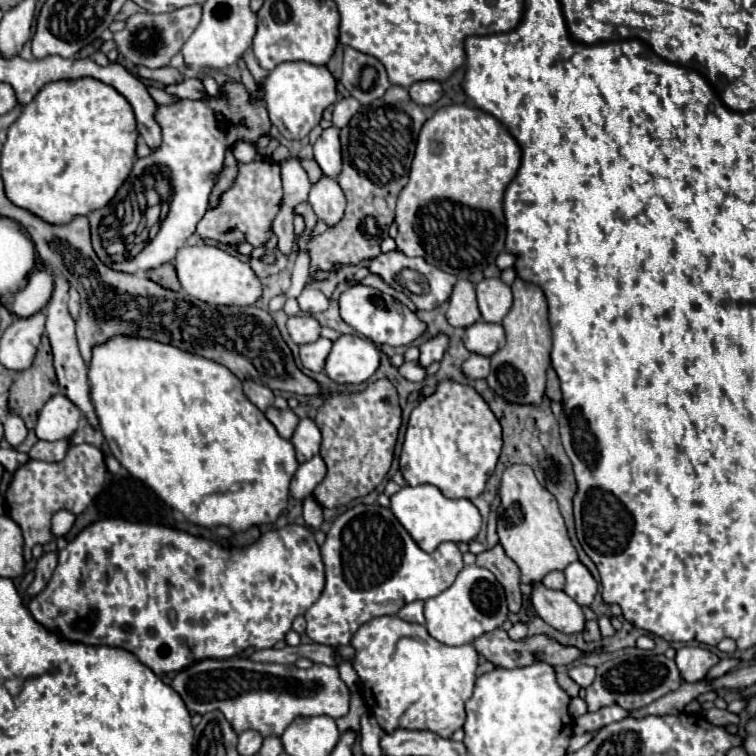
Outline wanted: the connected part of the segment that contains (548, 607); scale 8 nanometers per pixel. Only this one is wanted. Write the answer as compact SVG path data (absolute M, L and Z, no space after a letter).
M535 584L531 604L539 618L565 634L581 634L585 630L585 614L581 606L563 590L545 590Z

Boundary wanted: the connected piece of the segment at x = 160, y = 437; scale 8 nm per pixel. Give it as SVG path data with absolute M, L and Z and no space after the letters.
M115 334L115 336L107 338L103 344L93 346L93 356L91 356L91 364L89 364L89 386L91 386L91 402L97 412L101 432L103 432L113 456L135 478L139 478L141 482L151 486L151 490L155 490L157 496L167 506L179 510L193 524L207 526L207 528L215 528L215 526L223 524L223 526L229 526L231 530L239 532L239 530L247 530L249 526L257 526L257 524L273 524L277 520L277 516L281 514L281 510L287 506L289 482L299 466L297 458L295 458L295 448L289 440L281 438L277 434L275 426L265 418L265 414L261 410L257 410L257 406L245 398L245 394L241 390L241 380L233 372L229 372L225 366L221 366L213 360L207 360L203 356L179 350L171 344L161 344L151 338Z

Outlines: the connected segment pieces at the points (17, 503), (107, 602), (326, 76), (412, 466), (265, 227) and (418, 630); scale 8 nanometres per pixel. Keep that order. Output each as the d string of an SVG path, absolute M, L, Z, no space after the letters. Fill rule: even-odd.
M73 444L69 446L61 462L41 462L29 460L13 472L11 484L5 492L7 514L21 526L25 538L25 562L29 562L31 548L37 542L53 542L55 534L51 532L51 516L57 510L69 510L81 514L89 502L97 496L105 482L107 466L103 452L91 444Z
M107 518L107 520L97 520L97 522L89 524L87 528L83 528L75 536L75 540L71 540L59 552L59 562L57 562L57 568L55 568L49 584L39 596L35 596L29 602L29 612L45 630L59 634L63 640L81 642L81 644L87 644L87 646L123 648L123 650L135 654L139 658L139 662L145 664L147 668L151 668L155 674L165 674L165 672L183 670L189 662L203 660L203 658L231 658L231 656L243 654L249 648L255 648L255 650L273 648L277 642L285 640L287 632L291 630L291 622L295 620L295 616L305 614L307 608L317 602L317 598L321 596L323 588L325 588L325 566L323 566L323 560L321 560L319 546L317 546L317 542L313 538L313 532L307 526L287 524L287 526L279 528L279 530L269 530L269 532L261 534L261 538L255 540L251 546L245 546L245 548L223 548L223 546L219 546L219 544L215 544L211 540L197 538L197 536L191 536L191 534L181 532L181 530L173 530L173 528L165 528L165 526L153 526L153 524L137 524L137 522L127 522L127 520L119 520L119 518ZM197 624L205 624L205 628L201 628L203 632L201 632L199 642L189 640L191 638L191 630Z
M283 62L269 72L265 80L265 102L269 106L269 118L273 126L289 140L305 138L319 122L327 106L337 100L337 82L327 66L315 66L311 62Z
M441 380L435 392L431 396L425 396L409 416L409 426L401 452L401 474L409 486L433 484L447 498L473 500L485 490L485 484L497 466L501 448L503 448L501 424L491 412L489 404L483 400L483 396L473 386L459 384L455 380Z
M253 160L251 164L239 164L239 176L235 186L221 196L221 204L217 208L209 208L205 218L197 224L197 234L205 240L217 240L223 244L237 246L241 242L251 242L253 246L269 240L271 222L279 212L279 202L283 198L283 182L281 182L281 166L277 162Z
M379 616L363 624L351 640L355 656L351 660L355 672L361 680L361 696L375 716L379 726L385 732L393 732L395 728L407 730L429 730L443 738L451 738L455 730L459 730L465 722L465 702L473 694L475 686L475 670L479 654L473 644L463 646L443 646L435 638L429 636L427 628L421 624L405 622L399 616Z

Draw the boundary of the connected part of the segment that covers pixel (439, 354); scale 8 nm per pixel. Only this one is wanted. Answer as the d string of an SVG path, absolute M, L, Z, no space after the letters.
M439 332L431 338L427 338L425 342L421 342L419 344L419 348L421 348L419 362L421 362L421 366L429 366L431 362L439 362L443 358L447 346L449 346L449 336L445 332Z

